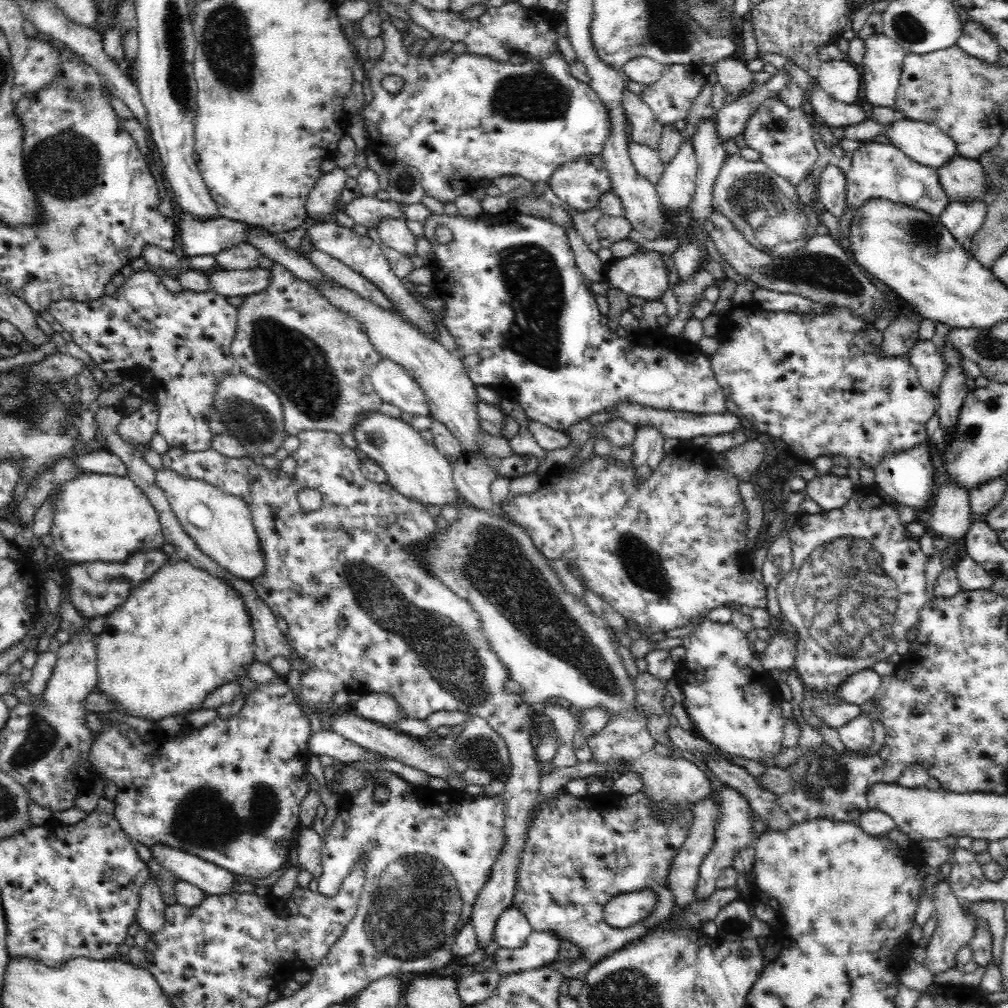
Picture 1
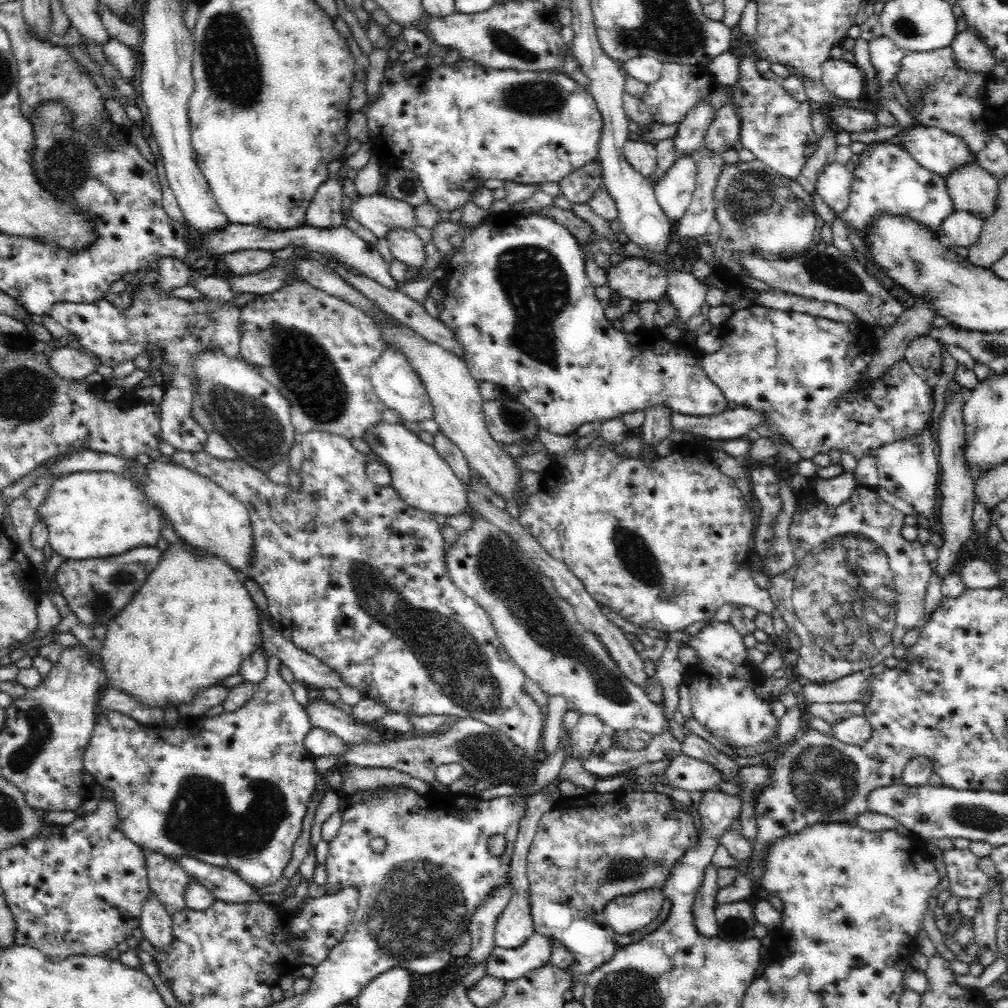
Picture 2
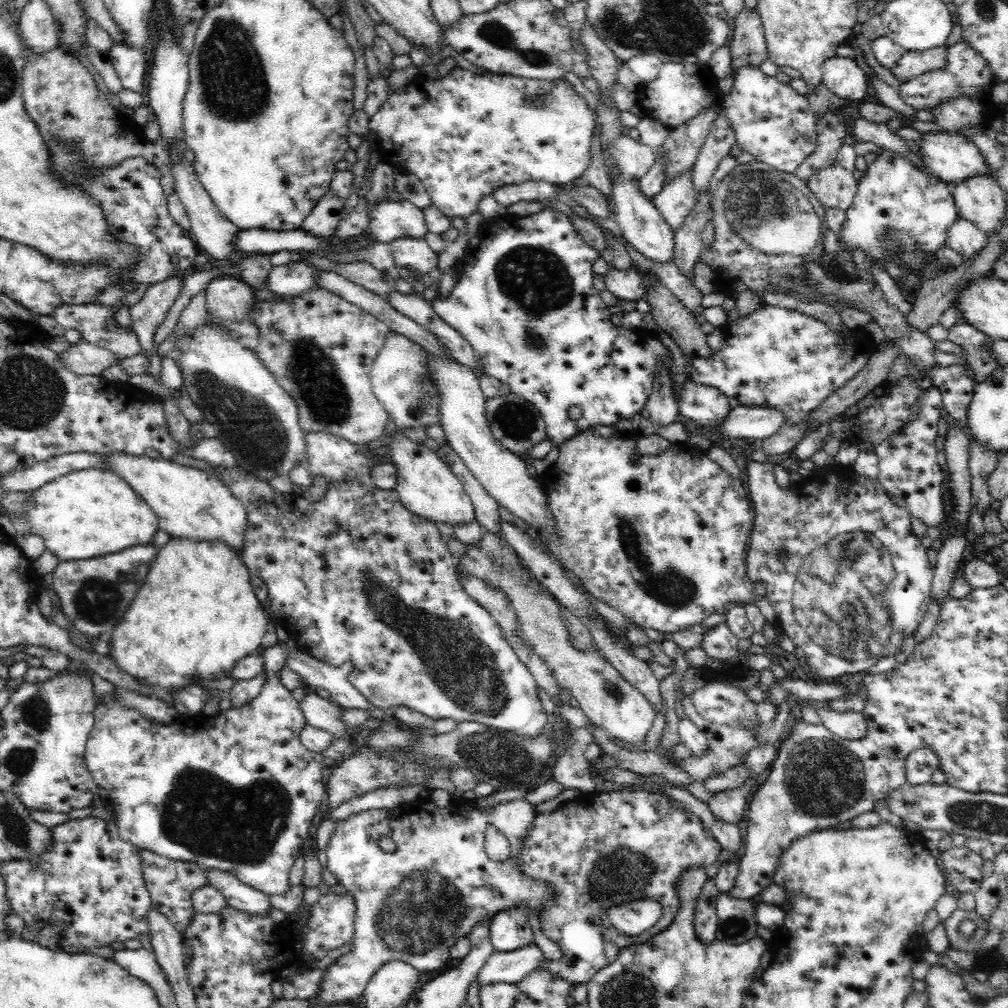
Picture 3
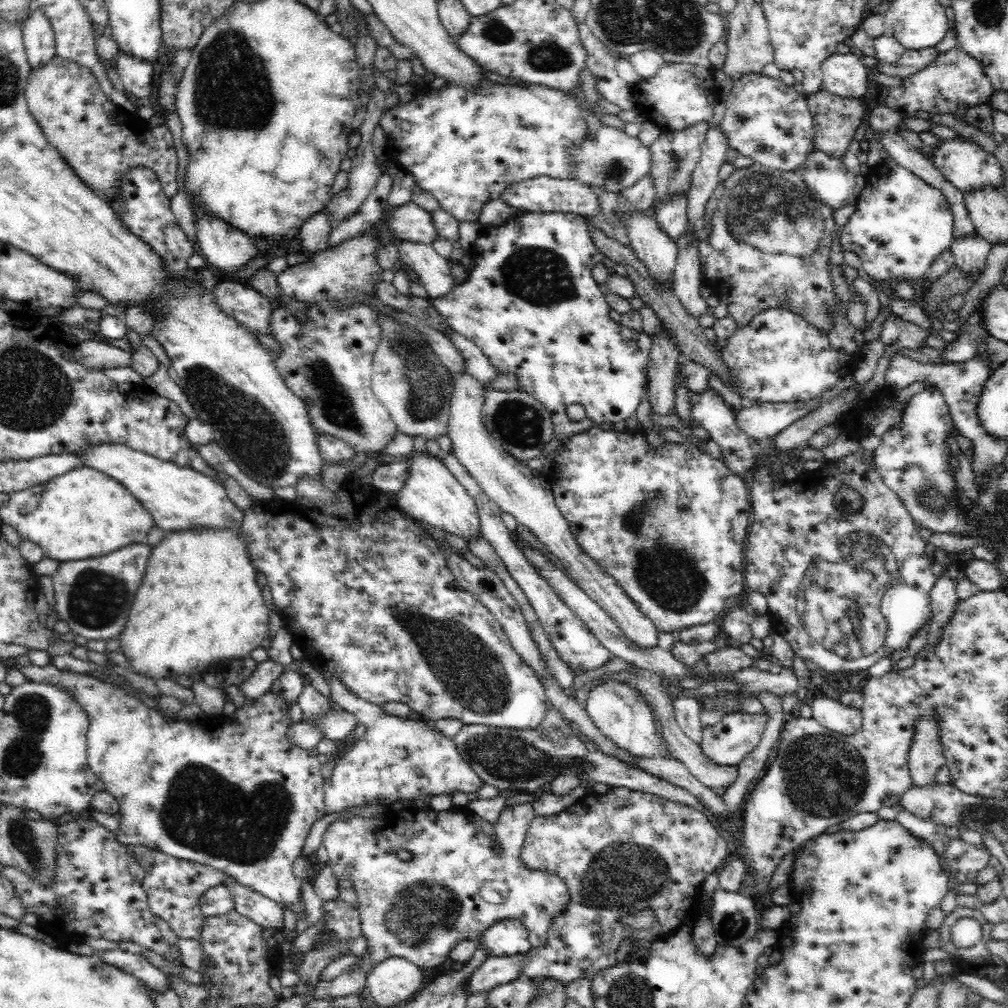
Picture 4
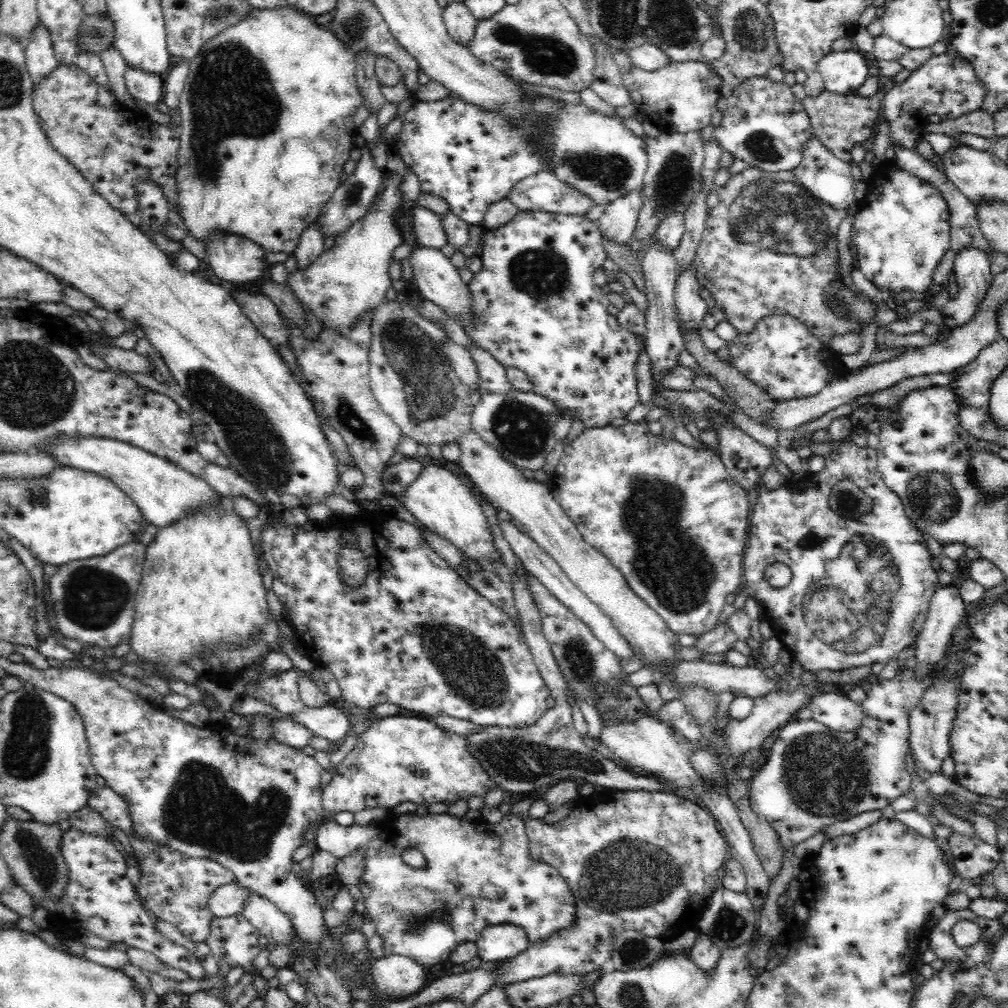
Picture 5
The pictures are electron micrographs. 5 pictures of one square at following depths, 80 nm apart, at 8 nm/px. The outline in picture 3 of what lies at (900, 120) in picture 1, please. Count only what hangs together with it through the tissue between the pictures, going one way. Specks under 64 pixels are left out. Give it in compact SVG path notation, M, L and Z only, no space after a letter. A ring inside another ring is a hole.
M945 131L922 133L920 144L913 144L913 148L916 155L920 157L922 165L928 167L930 172L948 184L966 180L966 178L970 178L974 174L991 175L988 165L984 163L984 157L980 155L980 151L978 151L974 142L961 134L950 134Z

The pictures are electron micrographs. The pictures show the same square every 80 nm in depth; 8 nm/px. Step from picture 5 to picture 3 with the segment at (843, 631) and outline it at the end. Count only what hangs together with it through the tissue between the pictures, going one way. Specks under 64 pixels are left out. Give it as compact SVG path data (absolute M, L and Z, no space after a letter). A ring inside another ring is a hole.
M749 461L748 467L748 492L750 492L751 503L754 504L754 524L750 536L750 544L747 552L747 575L752 582L764 582L765 596L772 603L776 610L776 626L784 629L784 632L793 640L795 646L802 648L809 672L814 672L819 678L832 678L840 680L845 674L854 674L869 670L877 660L885 656L894 655L900 649L902 640L912 633L916 633L919 625L923 622L928 604L930 604L931 586L933 581L933 566L930 562L928 550L921 544L921 540L915 534L911 534L911 515L907 508L898 508L879 482L871 482L868 478L863 478L855 474L852 469L845 469L841 466L834 468L836 476L846 481L850 485L850 492L846 496L837 496L831 488L808 488L810 483L807 478L799 484L782 490L778 487L774 473L774 463ZM786 551L786 558L779 558L779 553ZM858 560L858 562L856 562ZM860 600L866 600L858 604Z

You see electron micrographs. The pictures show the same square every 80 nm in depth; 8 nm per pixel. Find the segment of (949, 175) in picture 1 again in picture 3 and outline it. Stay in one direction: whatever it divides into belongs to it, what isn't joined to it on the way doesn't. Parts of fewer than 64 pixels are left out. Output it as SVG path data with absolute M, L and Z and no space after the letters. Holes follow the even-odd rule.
M974 174L966 180L952 182L950 187L959 216L973 222L986 234L992 234L994 228L1000 226L1000 222L1004 220L1004 193L994 175Z

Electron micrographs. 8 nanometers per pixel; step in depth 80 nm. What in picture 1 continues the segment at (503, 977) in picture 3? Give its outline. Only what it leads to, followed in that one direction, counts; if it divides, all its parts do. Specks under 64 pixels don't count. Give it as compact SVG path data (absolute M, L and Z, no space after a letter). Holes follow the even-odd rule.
M531 932L527 943L520 948L514 950L508 950L499 947L494 954L493 969L498 971L501 976L510 975L513 973L522 973L531 969L546 967L551 963L554 963L558 954L560 954L562 938L550 932Z

